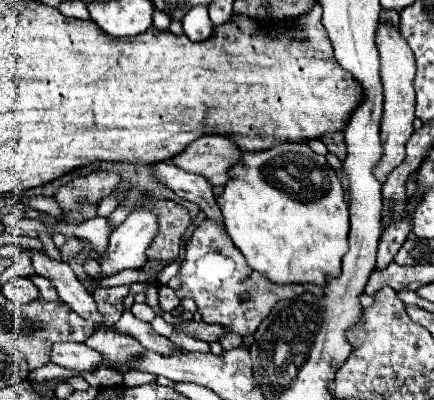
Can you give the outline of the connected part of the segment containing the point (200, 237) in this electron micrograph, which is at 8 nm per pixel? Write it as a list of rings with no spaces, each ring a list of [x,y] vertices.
[[[205,218],[197,228],[195,234],[189,238],[185,248],[185,260],[181,262],[181,288],[175,290],[179,298],[191,298],[201,312],[203,322],[207,324],[221,324],[229,328],[229,332],[239,334],[241,338],[251,336],[261,320],[271,312],[271,308],[285,298],[297,298],[305,292],[303,286],[275,286],[267,278],[249,268],[245,258],[241,256],[239,248],[229,240],[225,226]]]

